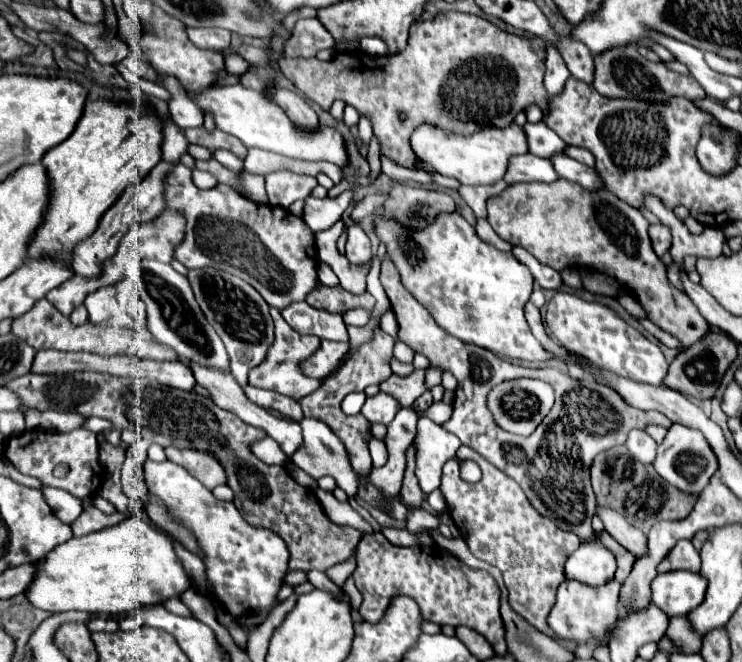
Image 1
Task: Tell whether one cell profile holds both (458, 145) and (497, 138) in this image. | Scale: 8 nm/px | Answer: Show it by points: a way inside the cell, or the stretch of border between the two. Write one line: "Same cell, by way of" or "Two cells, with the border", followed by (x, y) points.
Same cell, by way of (479, 140)

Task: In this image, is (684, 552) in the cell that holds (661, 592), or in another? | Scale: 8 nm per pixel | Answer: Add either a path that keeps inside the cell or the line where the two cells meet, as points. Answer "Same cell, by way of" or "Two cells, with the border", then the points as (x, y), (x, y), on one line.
Two cells, with the border (657, 574), (677, 570), (700, 572)

